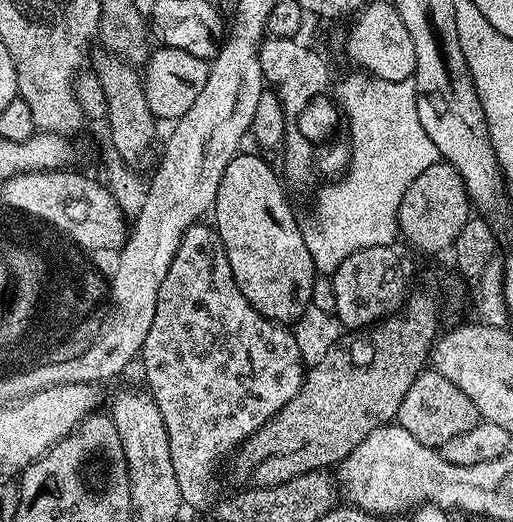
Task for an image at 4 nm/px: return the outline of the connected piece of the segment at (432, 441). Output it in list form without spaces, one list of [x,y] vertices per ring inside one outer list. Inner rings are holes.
[[[425,369],[417,381],[409,385],[409,393],[405,393],[397,416],[399,426],[404,427],[412,437],[417,437],[421,445],[436,449],[445,445],[445,441],[457,437],[457,433],[473,429],[480,421],[477,405],[473,405],[473,401],[469,401],[469,397],[465,397],[465,393],[461,393],[453,381],[441,377],[441,373],[434,369]]]

